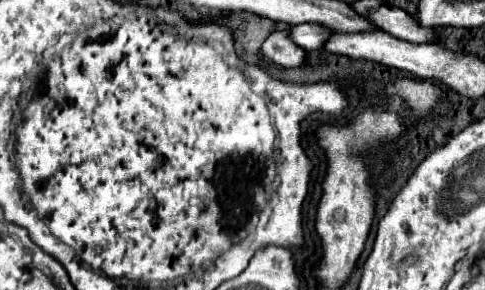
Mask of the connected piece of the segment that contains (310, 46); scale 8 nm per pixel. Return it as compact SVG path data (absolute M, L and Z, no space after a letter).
M297 24L291 28L291 38L303 50L323 50L325 46L325 28L323 24Z

